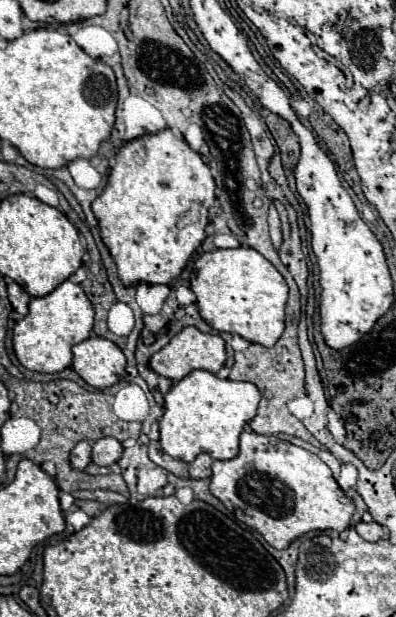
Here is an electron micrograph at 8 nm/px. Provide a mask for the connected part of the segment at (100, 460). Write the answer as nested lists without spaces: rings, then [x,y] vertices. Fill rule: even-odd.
[[[100,438],[92,444],[92,462],[98,466],[114,464],[122,454],[122,444],[116,438]]]

